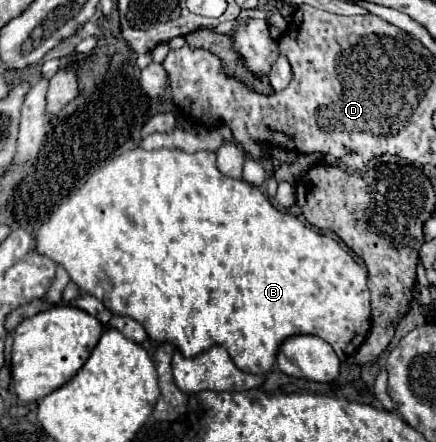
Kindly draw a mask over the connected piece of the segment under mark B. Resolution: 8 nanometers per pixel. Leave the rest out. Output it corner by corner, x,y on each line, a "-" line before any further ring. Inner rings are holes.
135,147
127,153
121,153
119,157
99,167
73,197
63,199
53,208
47,221
37,229
37,237
35,237
37,253
63,265
71,281
81,291
103,301
103,305
113,315
133,317
135,321
143,323
143,329
153,341
175,345
181,351
181,355
187,359
199,355
201,351
207,351
213,345
221,345
227,349
233,363
241,371
265,375
275,365
275,353
279,345
287,337
301,335
301,333
321,337
335,349
335,353
341,359
353,355
363,345
367,333
371,331
371,299
369,299
369,287
367,287
367,269
361,263
357,263
351,257
351,253
347,253
331,237
305,227
295,215
277,211
257,187
249,185
243,179
231,179
231,177
221,175
215,161
217,161
217,155
213,151
185,153
181,149
167,149
167,147
157,149
157,151

